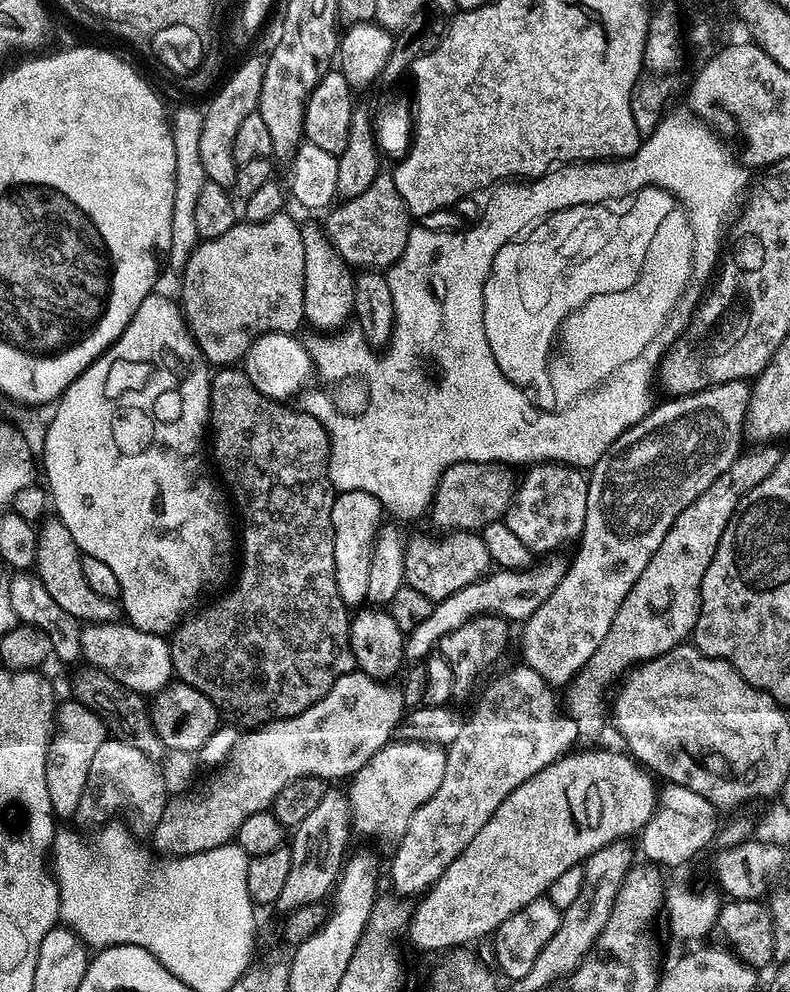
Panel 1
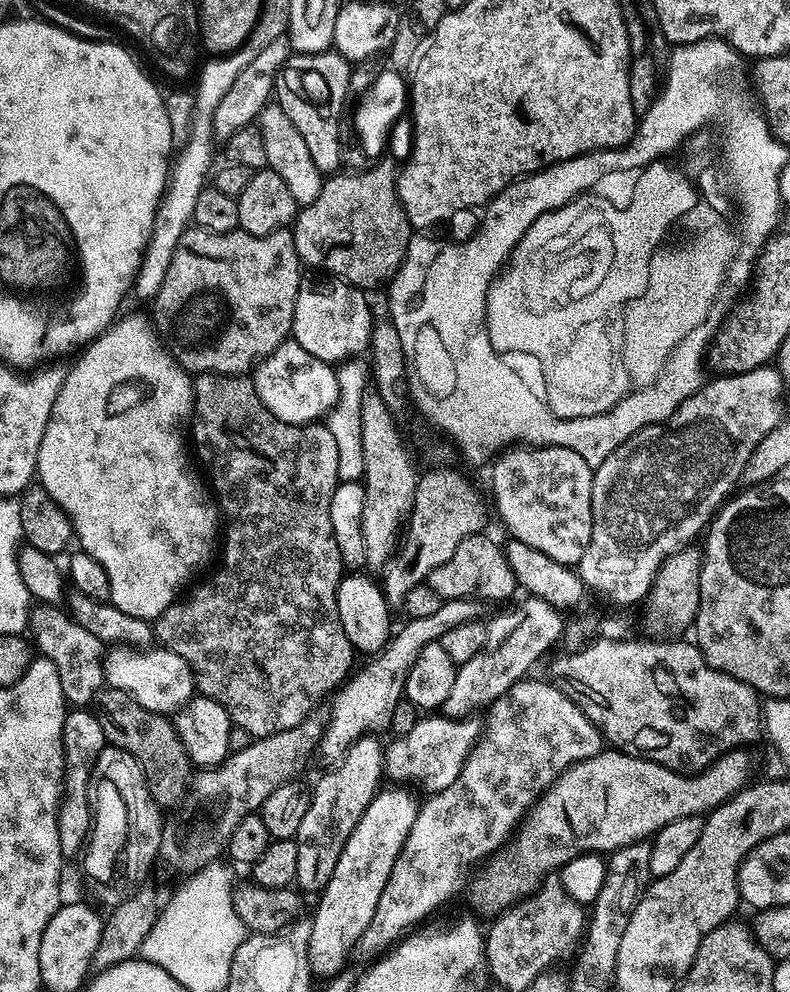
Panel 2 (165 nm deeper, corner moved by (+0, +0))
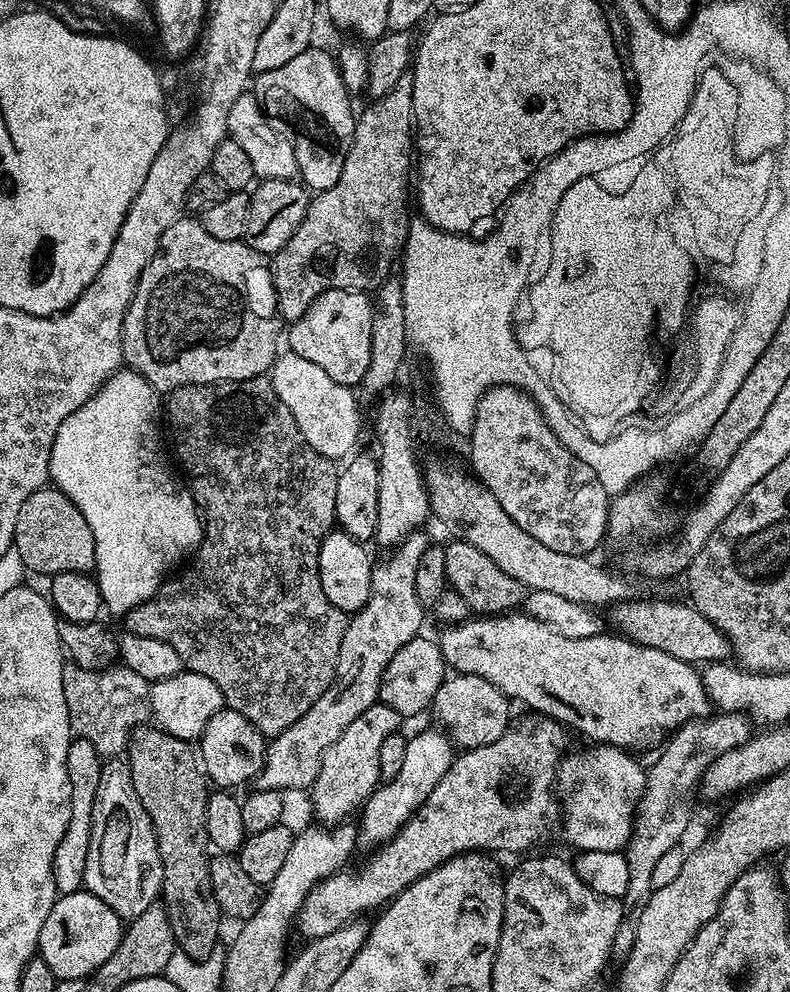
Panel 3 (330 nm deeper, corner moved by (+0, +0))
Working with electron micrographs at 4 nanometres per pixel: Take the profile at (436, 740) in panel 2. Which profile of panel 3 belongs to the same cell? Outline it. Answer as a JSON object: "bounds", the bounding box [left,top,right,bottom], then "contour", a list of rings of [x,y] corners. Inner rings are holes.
{"bounds":[431,674,510,750],"contour":[[[452,674],[438,686],[438,694],[434,694],[431,715],[436,715],[436,720],[441,729],[457,749],[467,750],[486,746],[498,738],[508,729],[510,701],[486,678],[478,678],[474,674]]]}

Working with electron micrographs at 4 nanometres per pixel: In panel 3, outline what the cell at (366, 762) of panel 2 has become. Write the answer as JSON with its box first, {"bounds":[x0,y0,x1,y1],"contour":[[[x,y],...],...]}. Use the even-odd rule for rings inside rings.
{"bounds":[310,703,402,826],"contour":[[[375,703],[370,710],[358,714],[346,731],[340,735],[338,742],[326,750],[322,758],[322,770],[318,770],[318,778],[313,782],[310,795],[312,795],[312,812],[317,816],[319,823],[324,826],[335,826],[345,823],[352,811],[363,805],[364,801],[376,791],[381,783],[378,770],[378,753],[382,751],[382,742],[392,732],[399,732],[402,728],[402,718],[398,710],[390,710],[390,706]]]}

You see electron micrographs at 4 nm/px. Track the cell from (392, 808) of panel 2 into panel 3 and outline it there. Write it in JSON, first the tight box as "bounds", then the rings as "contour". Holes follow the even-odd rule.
{"bounds":[358,731,454,850],"contour":[[[435,731],[420,732],[416,737],[411,737],[406,746],[402,770],[398,770],[398,778],[381,783],[364,801],[359,813],[360,820],[358,819],[358,840],[368,850],[375,850],[393,840],[404,823],[416,815],[422,802],[430,798],[430,790],[434,790],[434,786],[442,782],[442,774],[450,770],[454,759],[454,745],[443,731]]]}

